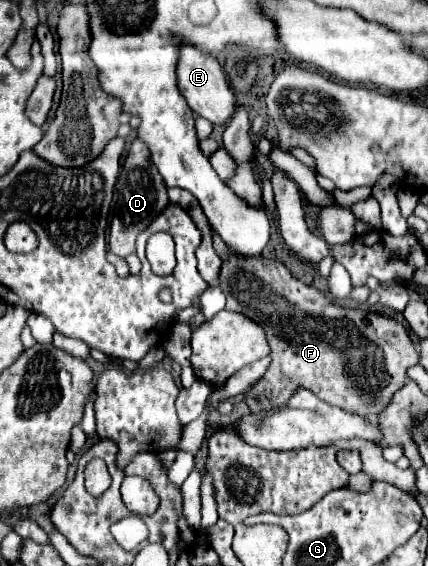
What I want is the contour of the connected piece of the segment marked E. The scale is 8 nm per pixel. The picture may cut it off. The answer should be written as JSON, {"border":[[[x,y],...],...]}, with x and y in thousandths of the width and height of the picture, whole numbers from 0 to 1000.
{"border":[[[425,76],[416,87],[421,87],[416,90],[416,115],[411,115],[416,157],[430,168],[430,175],[439,178],[439,189],[458,203],[486,210],[495,221],[528,221],[537,214],[537,207],[547,203],[556,182],[551,182],[547,161],[528,147],[514,111],[495,97],[467,90],[458,80]]]}

